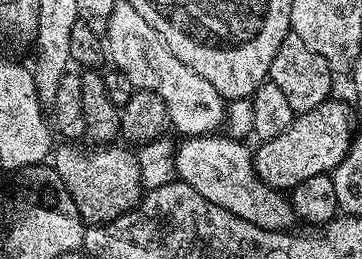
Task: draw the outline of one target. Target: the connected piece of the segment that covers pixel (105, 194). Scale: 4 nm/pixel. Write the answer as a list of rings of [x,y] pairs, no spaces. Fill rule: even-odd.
[[[75,144],[59,145],[53,150],[53,165],[65,188],[69,188],[69,196],[73,196],[73,204],[77,204],[77,212],[81,212],[84,223],[100,226],[103,222],[112,222],[139,203],[145,193],[145,187],[134,149],[126,145],[119,146],[120,144],[91,148],[95,150],[78,150],[75,147],[78,145]]]

